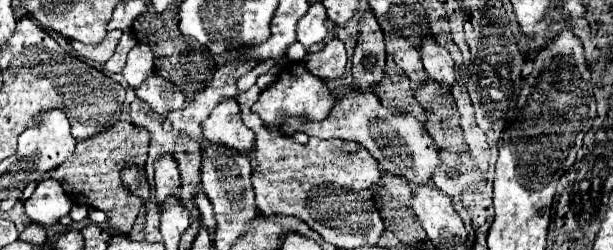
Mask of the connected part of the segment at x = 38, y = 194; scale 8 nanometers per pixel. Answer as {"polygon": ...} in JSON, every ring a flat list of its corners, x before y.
{"polygon":[[53,178,39,182,33,196,25,202,25,212,35,224,57,224,61,216,71,210,71,200,65,196,61,184]]}

